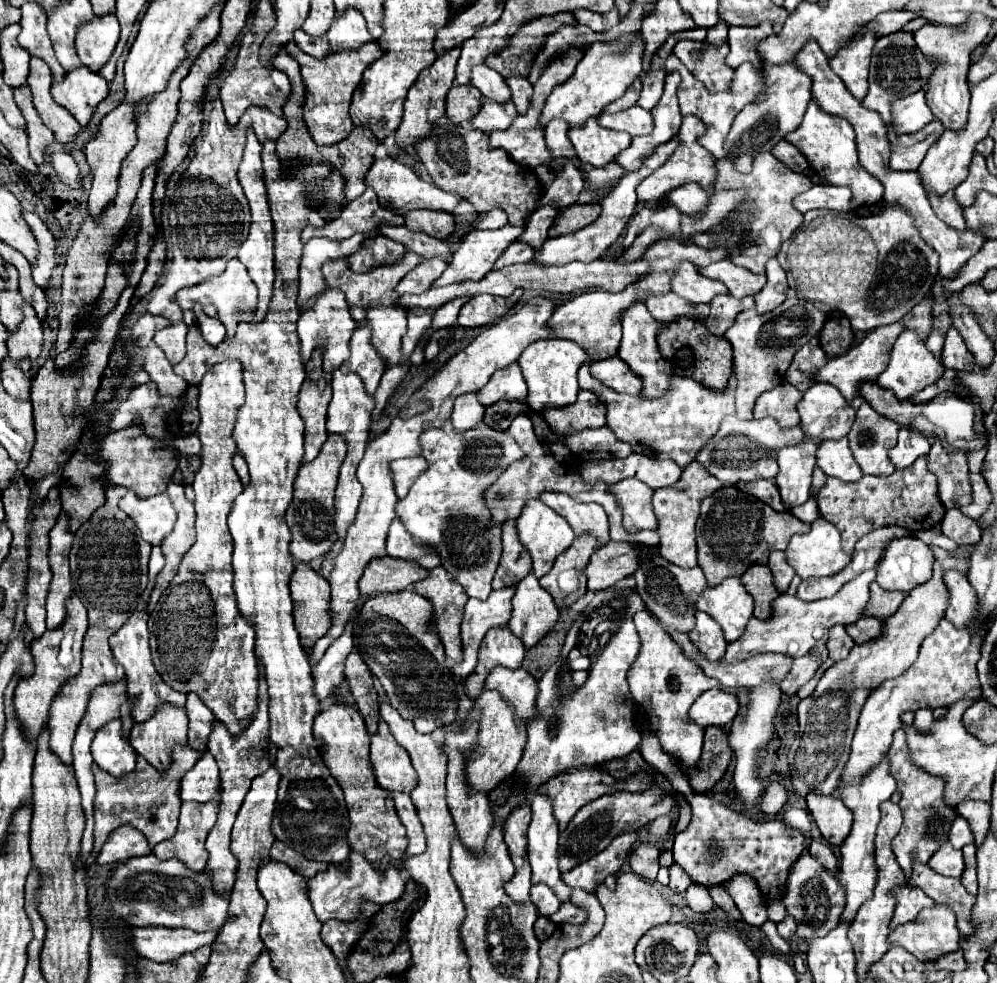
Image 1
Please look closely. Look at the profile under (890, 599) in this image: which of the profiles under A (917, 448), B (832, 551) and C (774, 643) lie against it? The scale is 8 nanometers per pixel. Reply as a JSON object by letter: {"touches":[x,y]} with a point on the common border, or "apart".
{"A":"apart","B":"apart","C":{"touches":[868,597]}}

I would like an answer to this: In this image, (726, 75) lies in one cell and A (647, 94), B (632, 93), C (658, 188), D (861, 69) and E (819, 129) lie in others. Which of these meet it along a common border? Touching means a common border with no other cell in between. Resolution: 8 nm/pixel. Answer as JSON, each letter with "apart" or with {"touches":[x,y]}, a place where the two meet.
{"A":{"touches":[687,38]},"B":"apart","C":"apart","D":"apart","E":"apart"}

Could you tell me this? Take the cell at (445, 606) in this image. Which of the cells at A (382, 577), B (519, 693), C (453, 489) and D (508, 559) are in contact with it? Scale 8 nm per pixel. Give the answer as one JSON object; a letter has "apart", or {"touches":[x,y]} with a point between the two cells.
{"A":{"touches":[421,578]},"B":"apart","C":{"touches":[454,581]},"D":"apart"}

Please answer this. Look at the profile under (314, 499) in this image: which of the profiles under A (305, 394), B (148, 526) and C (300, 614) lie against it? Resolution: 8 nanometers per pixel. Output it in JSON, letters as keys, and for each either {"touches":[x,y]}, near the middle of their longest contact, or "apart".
{"A":{"touches":[318,452]},"B":"apart","C":{"touches":[302,561]}}

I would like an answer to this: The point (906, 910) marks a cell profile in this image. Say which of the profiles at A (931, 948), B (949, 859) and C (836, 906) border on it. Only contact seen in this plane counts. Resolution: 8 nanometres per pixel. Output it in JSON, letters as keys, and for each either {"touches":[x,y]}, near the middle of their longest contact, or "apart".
{"A":{"touches":[916,917]},"B":"apart","C":"apart"}

